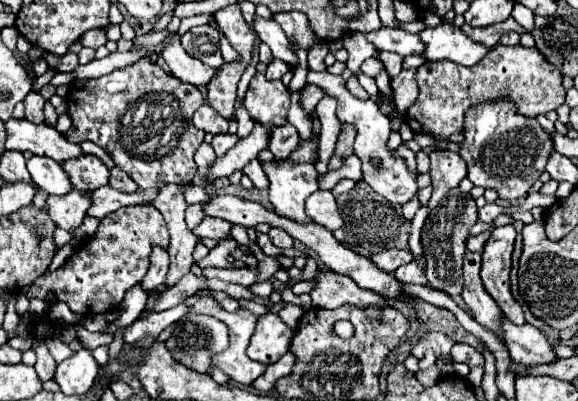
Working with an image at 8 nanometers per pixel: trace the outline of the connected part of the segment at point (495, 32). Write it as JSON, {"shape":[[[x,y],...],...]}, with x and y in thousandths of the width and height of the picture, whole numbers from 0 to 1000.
{"shape":[[[882,42],[882,47],[875,47],[875,57],[862,57],[862,62],[844,62],[844,67],[813,67],[810,57],[803,57],[799,62],[799,82],[803,87],[810,87],[817,102],[824,102],[824,107],[830,107],[830,112],[837,112],[841,122],[851,122],[858,107],[862,107],[862,97],[865,97],[865,87],[872,82],[872,77],[882,77],[882,72],[889,72],[889,77],[903,77],[907,82],[907,72]]]}

